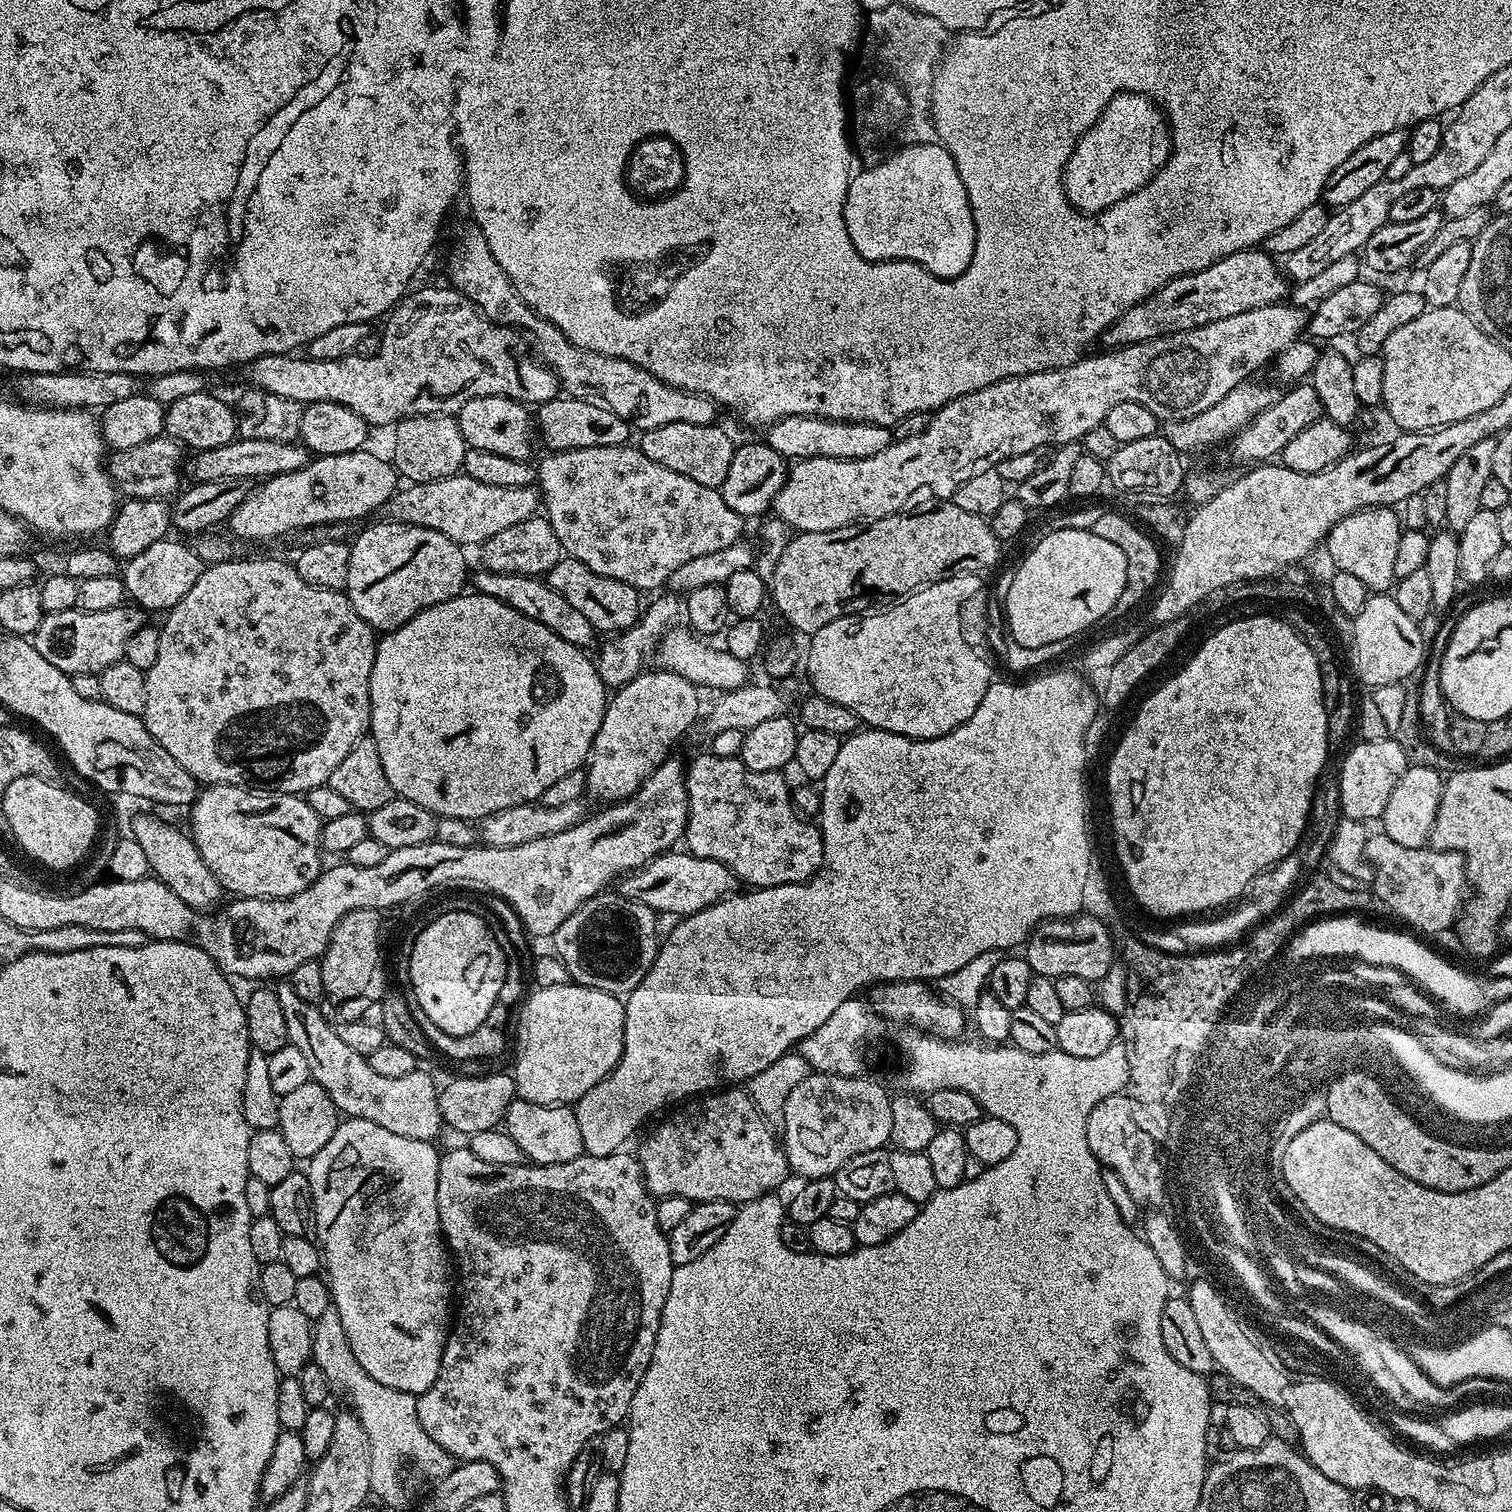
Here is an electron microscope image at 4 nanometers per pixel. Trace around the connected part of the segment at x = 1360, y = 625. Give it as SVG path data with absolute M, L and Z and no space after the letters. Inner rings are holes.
M1369 595L1366 606L1352 621L1352 668L1365 689L1399 684L1421 671L1426 660L1426 636L1420 633L1421 625L1402 611L1395 595Z

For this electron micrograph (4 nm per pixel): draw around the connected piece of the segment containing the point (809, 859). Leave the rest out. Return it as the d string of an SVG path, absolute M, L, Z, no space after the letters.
M705 754L697 758L693 764L687 767L686 775L688 778L688 824L684 827L683 843L687 851L698 858L710 858L714 862L722 862L732 871L737 881L746 883L752 888L773 888L774 886L786 886L787 884L802 884L824 864L824 834L815 823L803 820L796 813L796 808L792 805L792 796L788 793L788 784L783 780L780 772L755 772L750 770L740 759L734 756L713 756Z

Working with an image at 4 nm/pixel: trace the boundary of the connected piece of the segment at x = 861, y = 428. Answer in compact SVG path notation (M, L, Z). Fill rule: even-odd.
M787 416L767 425L766 432L768 432L766 443L788 462L805 460L806 458L834 458L835 460L874 458L874 454L886 450L886 446L890 446L894 442L891 428L883 428L877 424L867 424L866 422L851 424L848 420L827 420L817 416Z

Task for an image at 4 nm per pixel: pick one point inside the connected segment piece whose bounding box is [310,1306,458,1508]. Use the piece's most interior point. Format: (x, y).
(395, 1437)

